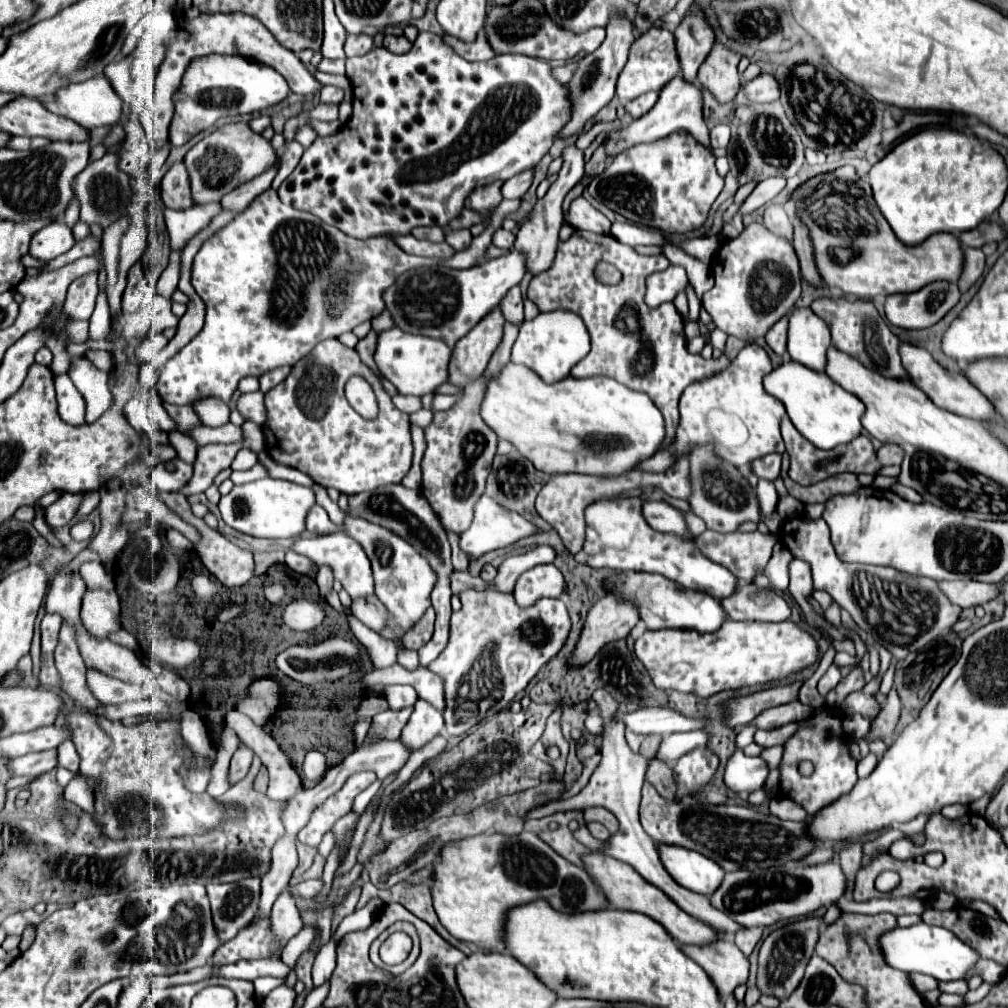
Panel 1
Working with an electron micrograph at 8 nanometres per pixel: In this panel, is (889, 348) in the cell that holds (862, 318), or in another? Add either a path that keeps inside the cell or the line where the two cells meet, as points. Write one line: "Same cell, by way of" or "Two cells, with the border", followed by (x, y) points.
Same cell, by way of (881, 330)

